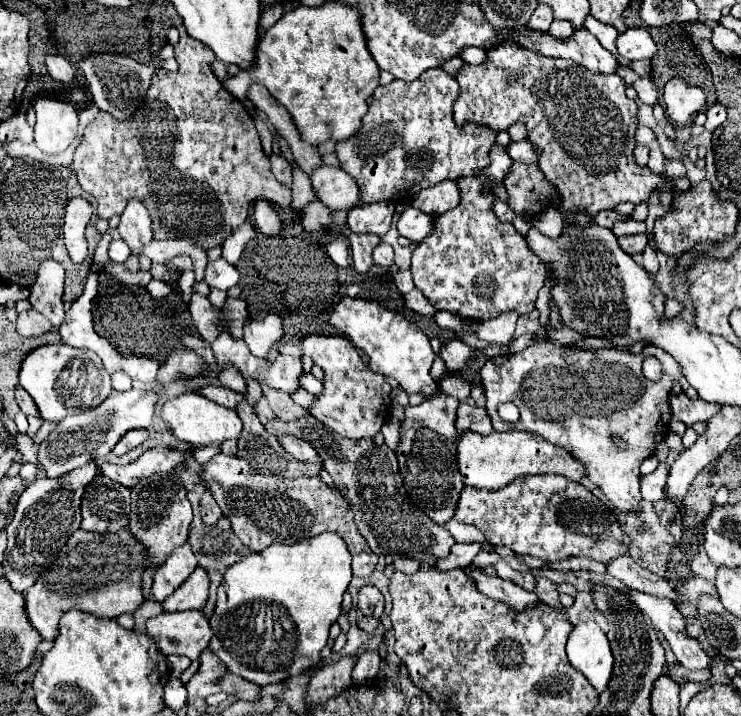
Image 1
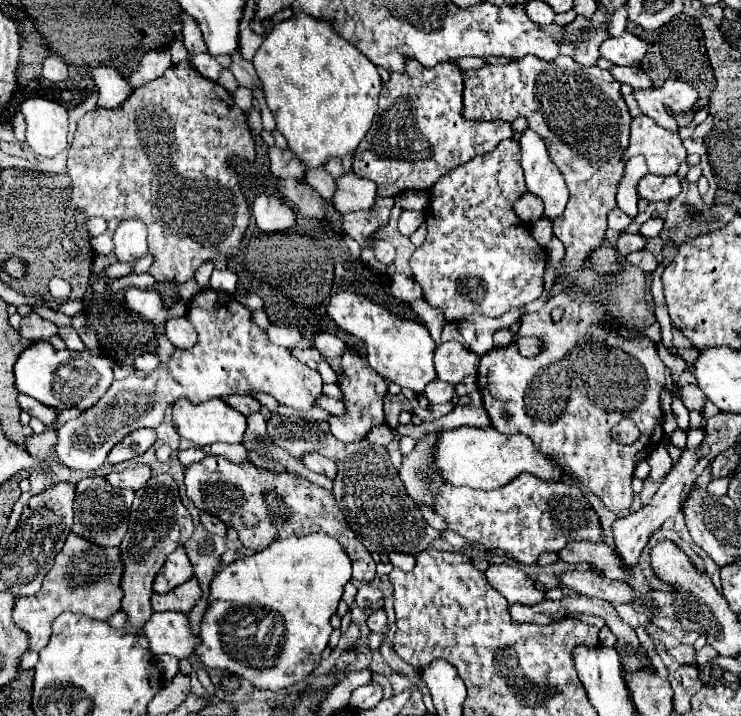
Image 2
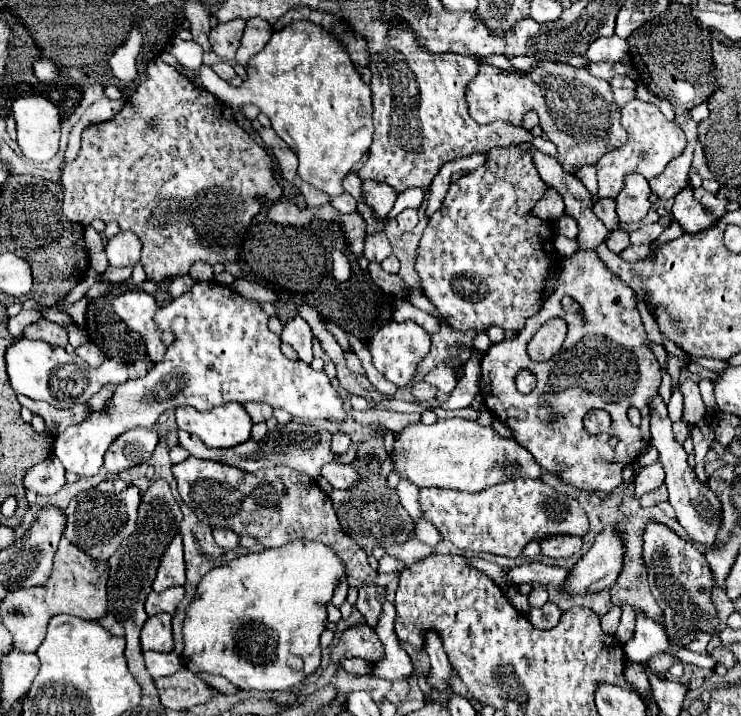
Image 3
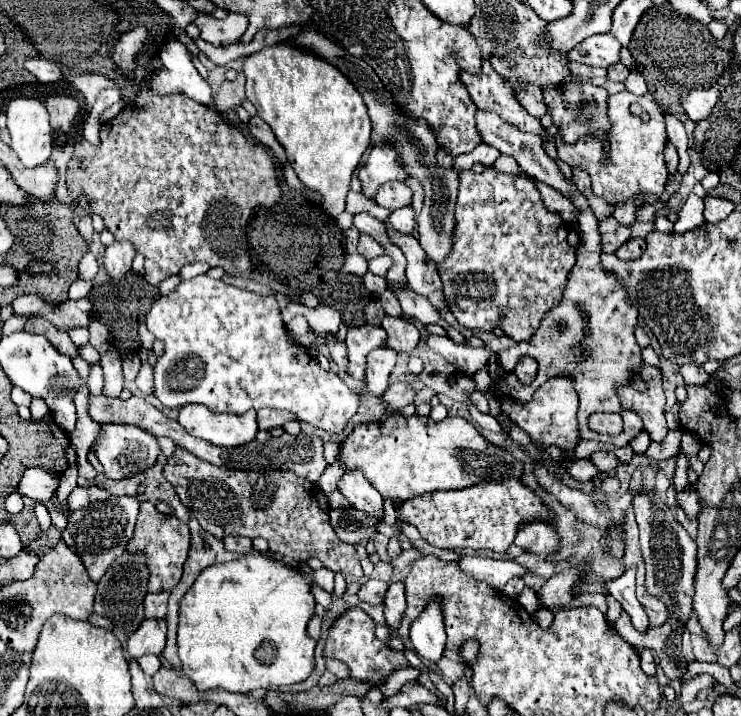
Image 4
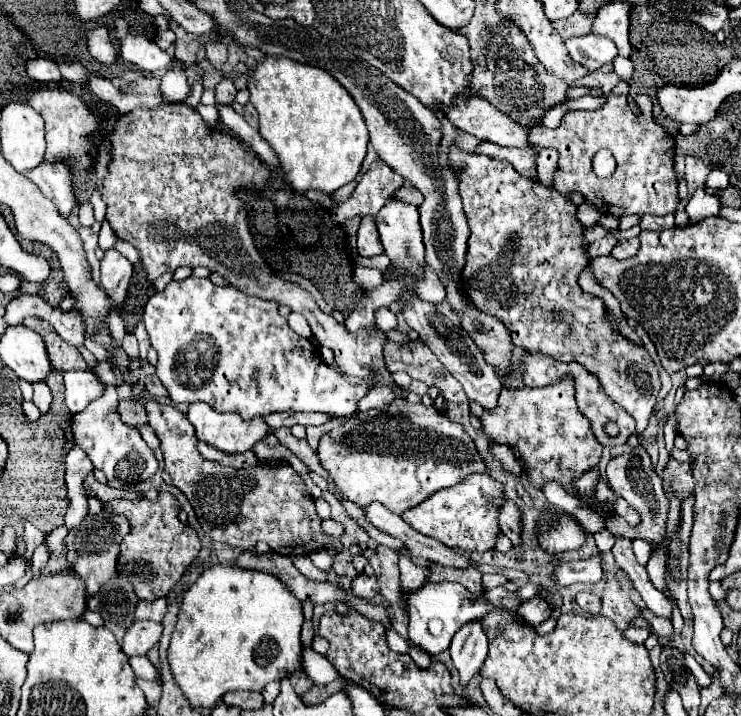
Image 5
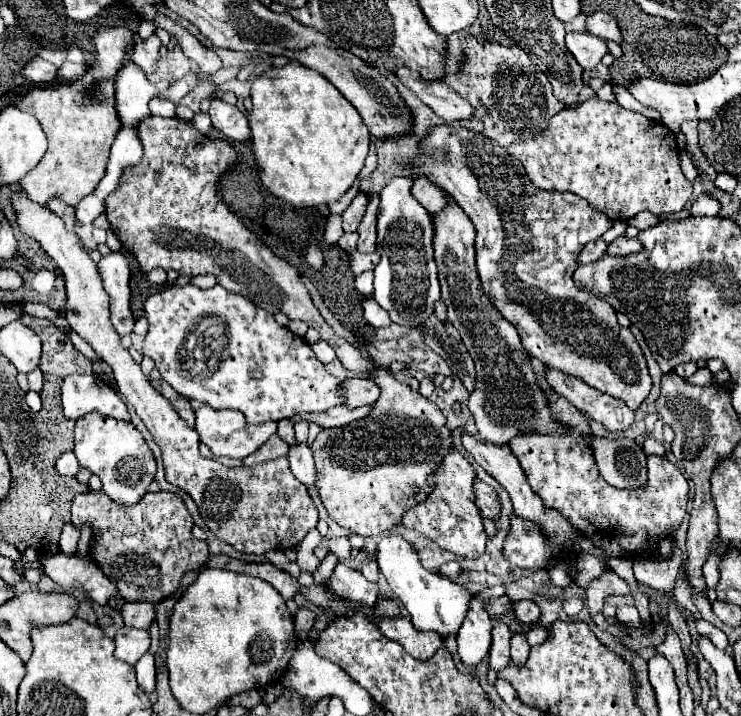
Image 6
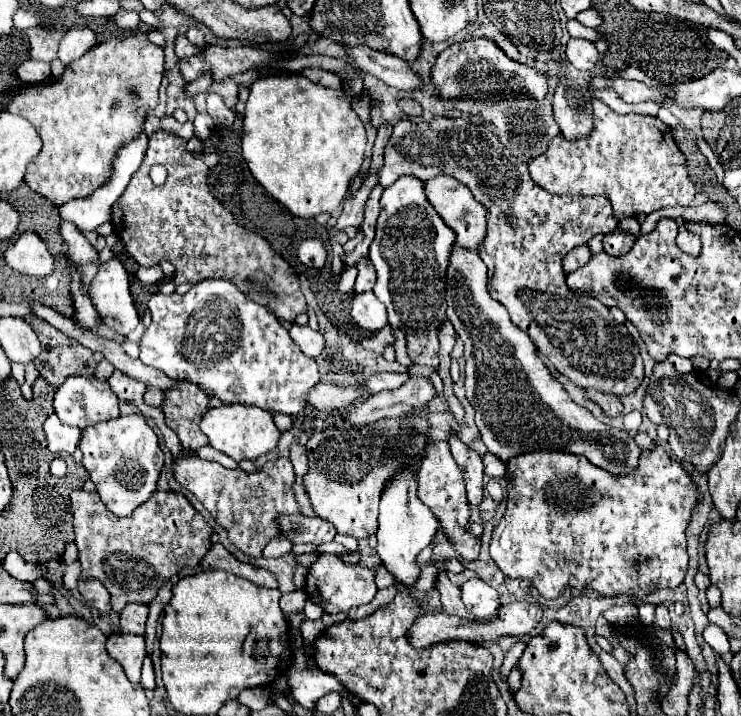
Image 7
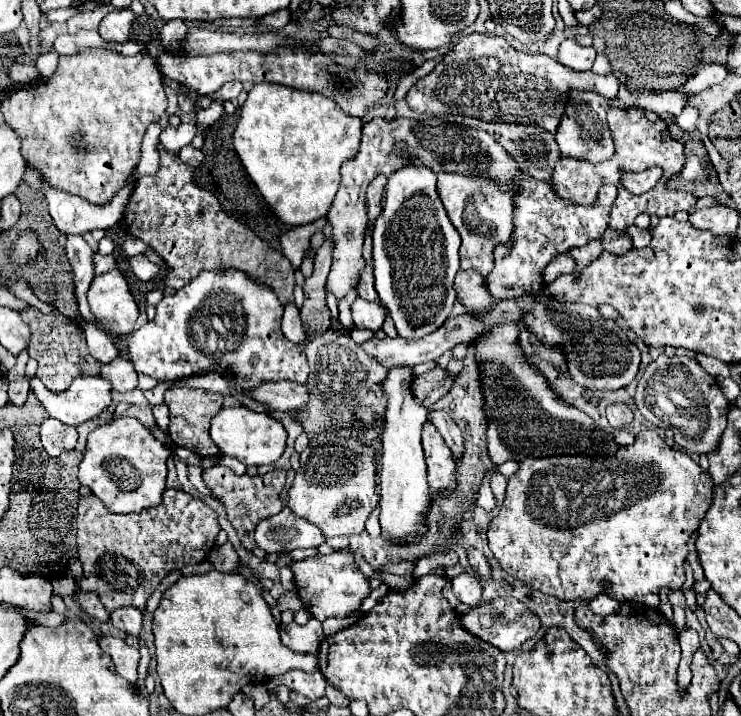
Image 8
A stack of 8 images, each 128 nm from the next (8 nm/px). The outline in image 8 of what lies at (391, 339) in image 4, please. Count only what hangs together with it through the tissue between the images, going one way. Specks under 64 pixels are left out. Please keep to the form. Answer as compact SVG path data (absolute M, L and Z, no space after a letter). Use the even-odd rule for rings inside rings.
M356 298L352 304L352 320L354 320L354 326L360 330L378 332L384 324L386 314L388 314L386 308L378 300L370 302L364 298Z

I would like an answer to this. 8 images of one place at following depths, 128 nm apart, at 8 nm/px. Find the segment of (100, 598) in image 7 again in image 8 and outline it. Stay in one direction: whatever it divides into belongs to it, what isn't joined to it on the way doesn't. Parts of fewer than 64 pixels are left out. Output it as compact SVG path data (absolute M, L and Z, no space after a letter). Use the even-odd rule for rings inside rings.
M80 592L80 594L78 594L78 602L80 602L80 606L82 606L90 616L94 616L96 620L106 622L106 620L110 618L110 612L104 608L104 604L100 602L100 598L98 598L96 592Z

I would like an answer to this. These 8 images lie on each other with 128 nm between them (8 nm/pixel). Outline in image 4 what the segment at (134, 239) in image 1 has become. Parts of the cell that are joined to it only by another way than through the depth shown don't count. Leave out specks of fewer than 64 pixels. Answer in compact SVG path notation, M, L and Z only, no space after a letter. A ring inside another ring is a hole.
M116 240L114 244L106 246L104 266L106 266L110 278L122 278L130 270L134 254L136 254L136 248L128 240Z

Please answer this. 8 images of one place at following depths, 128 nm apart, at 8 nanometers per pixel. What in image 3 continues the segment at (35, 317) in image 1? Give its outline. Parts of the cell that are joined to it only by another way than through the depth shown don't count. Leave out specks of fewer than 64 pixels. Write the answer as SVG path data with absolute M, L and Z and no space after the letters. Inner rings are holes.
M40 318L34 324L30 324L22 336L32 338L32 340L46 340L52 346L62 346L62 348L68 344L66 330L62 326L58 326L56 322L50 322L46 318Z

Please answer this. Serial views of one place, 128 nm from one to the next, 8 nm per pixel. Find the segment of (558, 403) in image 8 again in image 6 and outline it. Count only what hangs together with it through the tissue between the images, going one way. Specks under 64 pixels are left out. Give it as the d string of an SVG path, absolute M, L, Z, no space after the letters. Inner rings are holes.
M452 196L444 210L432 214L432 224L434 260L438 266L442 298L448 306L448 320L462 334L462 342L476 364L478 384L468 398L468 410L472 412L482 438L486 442L504 444L510 442L514 434L522 432L566 432L560 428L560 424L554 422L548 406L544 404L544 392L536 384L536 376L530 370L530 358L526 352L522 352L516 328L498 316L496 308L482 292L474 262L474 224ZM594 438L594 458L602 478L614 488L644 488L648 484L646 454L634 440Z

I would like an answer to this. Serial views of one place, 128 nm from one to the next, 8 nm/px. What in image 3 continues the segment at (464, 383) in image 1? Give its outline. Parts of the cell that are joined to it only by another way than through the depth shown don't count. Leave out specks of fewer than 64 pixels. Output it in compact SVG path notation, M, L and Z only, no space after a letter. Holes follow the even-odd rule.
M414 382L412 396L416 396L418 400L430 400L430 398L436 398L436 388L426 382Z

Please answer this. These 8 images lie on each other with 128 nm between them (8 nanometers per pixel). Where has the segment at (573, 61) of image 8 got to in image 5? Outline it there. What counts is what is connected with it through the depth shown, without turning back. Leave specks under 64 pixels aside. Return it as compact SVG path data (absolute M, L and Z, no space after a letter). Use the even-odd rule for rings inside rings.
M598 34L570 38L570 40L566 40L566 48L568 48L572 60L586 66L588 70L598 70L604 64L610 64L618 56L614 42L610 38L598 36Z

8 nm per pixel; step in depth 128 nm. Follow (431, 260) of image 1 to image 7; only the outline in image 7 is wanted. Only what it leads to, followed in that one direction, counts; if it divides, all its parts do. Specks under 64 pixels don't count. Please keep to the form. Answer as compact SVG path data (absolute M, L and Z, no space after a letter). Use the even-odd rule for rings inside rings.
M434 118L430 122L418 124L410 120L398 122L386 146L384 166L380 170L380 184L392 184L402 174L414 176L424 182L440 174L454 176L458 182L468 186L472 196L486 208L488 222L486 236L480 246L480 258L488 266L490 294L510 312L510 320L530 336L536 350L544 354L560 374L570 378L576 386L594 388L616 396L628 396L640 386L644 378L644 364L640 350L630 338L626 326L622 324L618 328L608 306L604 306L602 302L592 300L590 296L574 294L568 288L566 274L562 270L562 258L572 248L586 244L596 234L608 234L616 230L618 222L606 198L548 194L544 188L534 184L528 174L526 162L518 160L508 148L504 148L502 142L488 128L462 118Z

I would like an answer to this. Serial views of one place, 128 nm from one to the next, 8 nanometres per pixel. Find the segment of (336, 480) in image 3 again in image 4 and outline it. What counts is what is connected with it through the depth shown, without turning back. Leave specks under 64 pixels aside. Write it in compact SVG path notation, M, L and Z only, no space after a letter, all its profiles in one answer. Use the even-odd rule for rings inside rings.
M346 470L338 480L338 490L354 508L368 512L368 516L382 516L382 496L360 470Z

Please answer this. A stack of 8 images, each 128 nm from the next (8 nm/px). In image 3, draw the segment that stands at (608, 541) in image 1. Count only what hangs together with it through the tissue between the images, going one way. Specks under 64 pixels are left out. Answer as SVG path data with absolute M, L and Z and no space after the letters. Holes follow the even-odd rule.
M518 478L476 494L440 488L422 488L420 506L424 518L432 522L444 540L454 542L464 552L490 552L496 556L518 558L528 542L542 538L572 534L584 536L588 532L588 518L576 498L556 492L542 480Z

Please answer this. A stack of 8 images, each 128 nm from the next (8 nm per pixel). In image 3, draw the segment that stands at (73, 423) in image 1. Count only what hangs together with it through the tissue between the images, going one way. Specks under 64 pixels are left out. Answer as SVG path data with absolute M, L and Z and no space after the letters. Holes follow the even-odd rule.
M198 282L192 286L192 290L174 298L168 306L160 308L154 320L160 330L172 330L176 334L176 342L168 346L164 360L154 364L146 376L134 380L128 378L124 384L118 384L102 410L92 412L84 422L76 426L68 426L62 436L56 438L54 454L66 470L76 472L78 476L96 476L102 468L108 446L120 434L138 426L150 428L158 422L158 416L162 412L178 408L182 404L190 404L204 412L226 402L264 402L270 406L278 406L292 416L310 420L328 418L336 424L342 424L342 420L346 418L342 398L338 396L326 374L312 370L306 362L292 362L282 354L280 338L268 330L268 316L258 302L246 300L240 294L234 294L230 288L214 282Z

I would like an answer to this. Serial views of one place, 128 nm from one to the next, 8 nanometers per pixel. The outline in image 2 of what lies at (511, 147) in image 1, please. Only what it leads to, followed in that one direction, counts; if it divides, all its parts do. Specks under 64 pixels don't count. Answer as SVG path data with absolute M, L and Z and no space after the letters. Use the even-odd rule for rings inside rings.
M530 128L524 130L520 138L520 150L522 150L520 162L522 162L528 192L542 198L544 214L548 218L552 220L558 218L558 214L564 212L568 200L568 188L564 184L562 174L550 160L542 138Z

